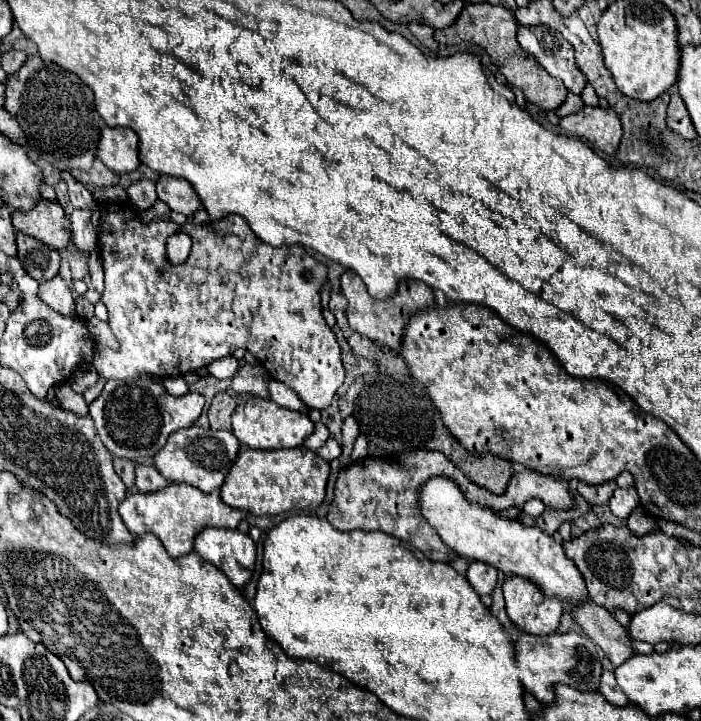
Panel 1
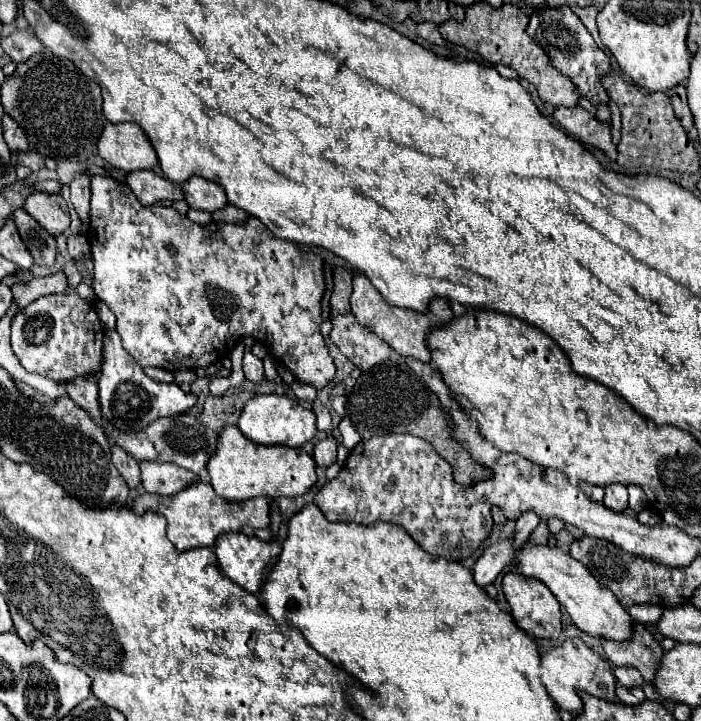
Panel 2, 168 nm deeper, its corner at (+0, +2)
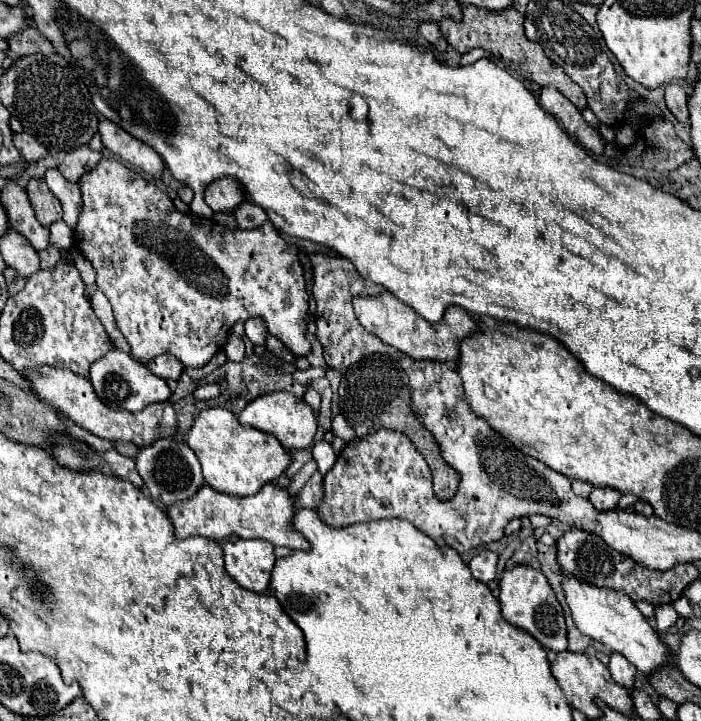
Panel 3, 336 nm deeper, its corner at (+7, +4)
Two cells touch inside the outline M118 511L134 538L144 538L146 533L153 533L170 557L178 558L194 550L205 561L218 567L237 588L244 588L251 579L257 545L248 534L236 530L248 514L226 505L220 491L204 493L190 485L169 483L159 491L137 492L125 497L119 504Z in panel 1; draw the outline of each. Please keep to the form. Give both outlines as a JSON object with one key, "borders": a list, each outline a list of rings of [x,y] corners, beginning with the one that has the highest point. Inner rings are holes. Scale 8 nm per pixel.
{"borders":[[[[169,483],[164,489],[151,493],[134,493],[119,504],[120,518],[134,538],[153,533],[164,545],[170,557],[181,557],[193,550],[193,538],[205,527],[236,530],[247,512],[230,507],[222,501],[220,491],[204,493],[198,488],[180,483]]],[[[205,527],[193,538],[193,550],[218,567],[230,582],[242,589],[251,579],[257,545],[239,530]]]]}

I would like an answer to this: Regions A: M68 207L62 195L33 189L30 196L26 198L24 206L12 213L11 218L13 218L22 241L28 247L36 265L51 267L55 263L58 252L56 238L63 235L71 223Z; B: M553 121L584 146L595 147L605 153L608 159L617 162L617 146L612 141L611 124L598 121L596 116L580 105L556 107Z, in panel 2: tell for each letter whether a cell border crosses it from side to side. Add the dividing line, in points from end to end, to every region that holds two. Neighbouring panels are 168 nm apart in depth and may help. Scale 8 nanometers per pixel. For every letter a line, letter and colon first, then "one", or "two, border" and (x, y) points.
A: two, border (23, 207), (39, 223), (55, 238)
B: one

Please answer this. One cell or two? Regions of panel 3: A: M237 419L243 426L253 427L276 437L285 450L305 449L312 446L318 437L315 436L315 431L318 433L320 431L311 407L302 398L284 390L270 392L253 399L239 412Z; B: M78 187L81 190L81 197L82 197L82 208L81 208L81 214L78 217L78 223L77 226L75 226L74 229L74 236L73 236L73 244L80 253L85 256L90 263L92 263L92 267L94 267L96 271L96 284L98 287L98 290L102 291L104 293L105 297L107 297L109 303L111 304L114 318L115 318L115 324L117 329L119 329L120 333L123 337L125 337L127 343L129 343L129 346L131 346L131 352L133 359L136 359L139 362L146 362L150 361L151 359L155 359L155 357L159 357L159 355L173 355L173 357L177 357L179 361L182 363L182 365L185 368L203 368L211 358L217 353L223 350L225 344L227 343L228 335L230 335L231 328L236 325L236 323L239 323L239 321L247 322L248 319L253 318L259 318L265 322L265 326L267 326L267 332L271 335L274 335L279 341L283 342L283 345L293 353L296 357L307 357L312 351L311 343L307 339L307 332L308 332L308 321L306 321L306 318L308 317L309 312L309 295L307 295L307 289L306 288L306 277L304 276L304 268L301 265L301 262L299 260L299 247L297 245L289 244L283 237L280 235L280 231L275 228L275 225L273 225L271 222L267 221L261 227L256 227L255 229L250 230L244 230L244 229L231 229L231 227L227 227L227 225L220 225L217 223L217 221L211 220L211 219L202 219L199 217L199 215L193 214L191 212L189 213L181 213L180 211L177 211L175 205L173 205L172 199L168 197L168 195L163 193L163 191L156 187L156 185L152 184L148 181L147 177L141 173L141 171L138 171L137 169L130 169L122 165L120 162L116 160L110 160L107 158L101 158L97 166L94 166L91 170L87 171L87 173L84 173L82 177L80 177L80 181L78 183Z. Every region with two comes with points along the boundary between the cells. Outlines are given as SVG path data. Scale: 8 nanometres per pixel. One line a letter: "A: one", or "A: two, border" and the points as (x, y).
A: one
B: one

